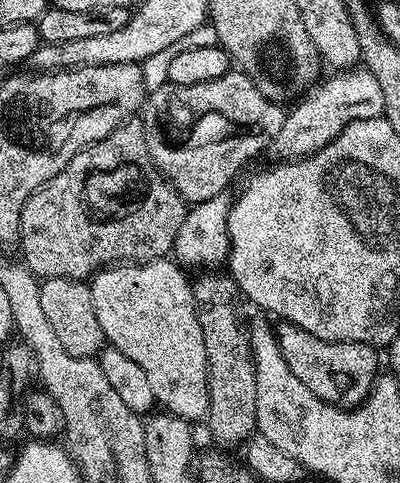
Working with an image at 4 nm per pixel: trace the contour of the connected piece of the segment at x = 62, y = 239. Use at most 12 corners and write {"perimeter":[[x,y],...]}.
{"perimeter":[[133,115],[22,207],[37,278],[172,253],[186,202]]}

